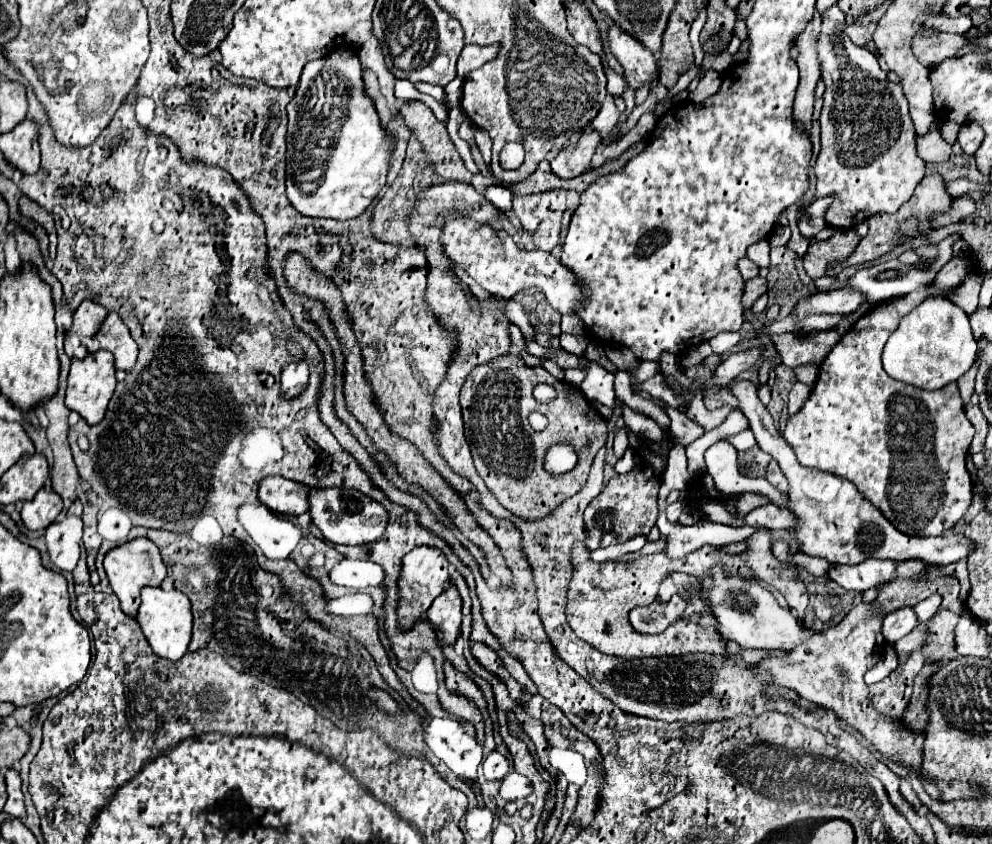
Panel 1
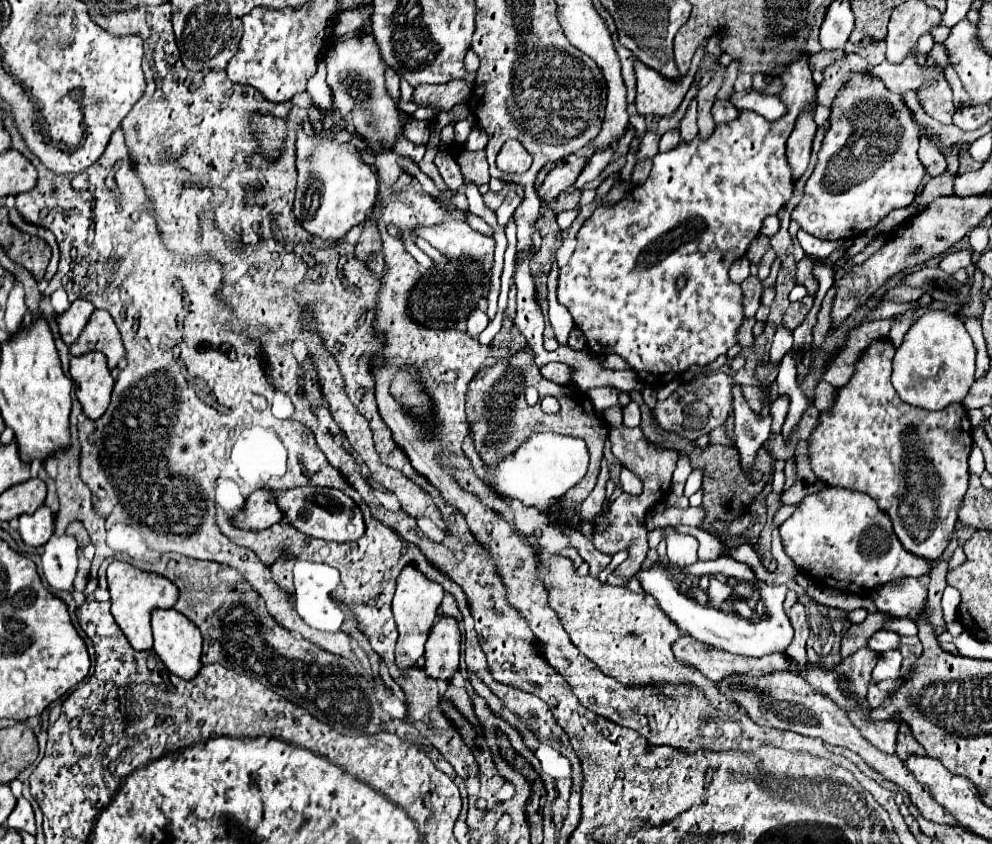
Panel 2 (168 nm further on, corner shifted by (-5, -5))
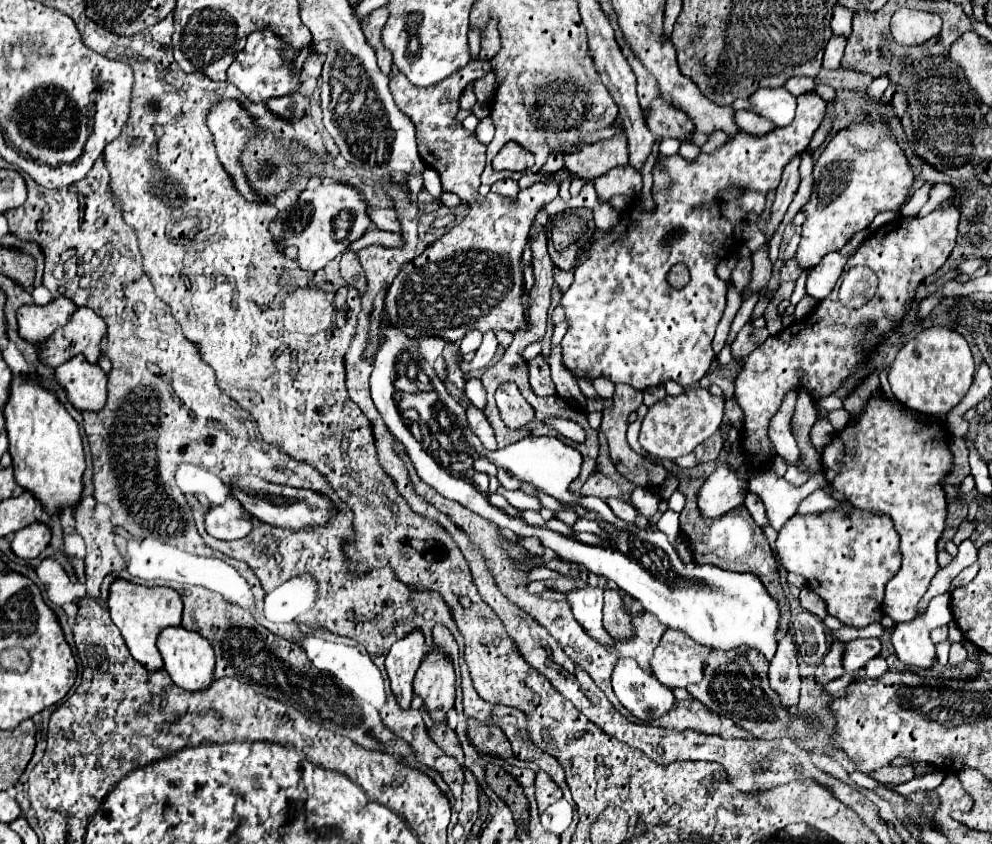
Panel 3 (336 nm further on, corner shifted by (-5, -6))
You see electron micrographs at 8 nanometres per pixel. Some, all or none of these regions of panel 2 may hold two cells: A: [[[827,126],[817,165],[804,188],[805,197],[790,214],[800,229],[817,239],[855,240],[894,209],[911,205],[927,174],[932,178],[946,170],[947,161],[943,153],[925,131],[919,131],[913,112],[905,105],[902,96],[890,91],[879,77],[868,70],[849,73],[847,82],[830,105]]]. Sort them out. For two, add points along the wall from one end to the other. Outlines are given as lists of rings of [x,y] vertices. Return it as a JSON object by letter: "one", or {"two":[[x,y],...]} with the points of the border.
{"A":{"two":[[921,133],[917,155],[927,173]]}}

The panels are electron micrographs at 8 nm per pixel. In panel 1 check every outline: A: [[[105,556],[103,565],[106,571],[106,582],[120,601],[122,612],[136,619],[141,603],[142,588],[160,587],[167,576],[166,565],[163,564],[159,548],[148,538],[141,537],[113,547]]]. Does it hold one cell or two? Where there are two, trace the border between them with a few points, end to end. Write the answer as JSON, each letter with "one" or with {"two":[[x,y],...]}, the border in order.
{"A":"one"}

